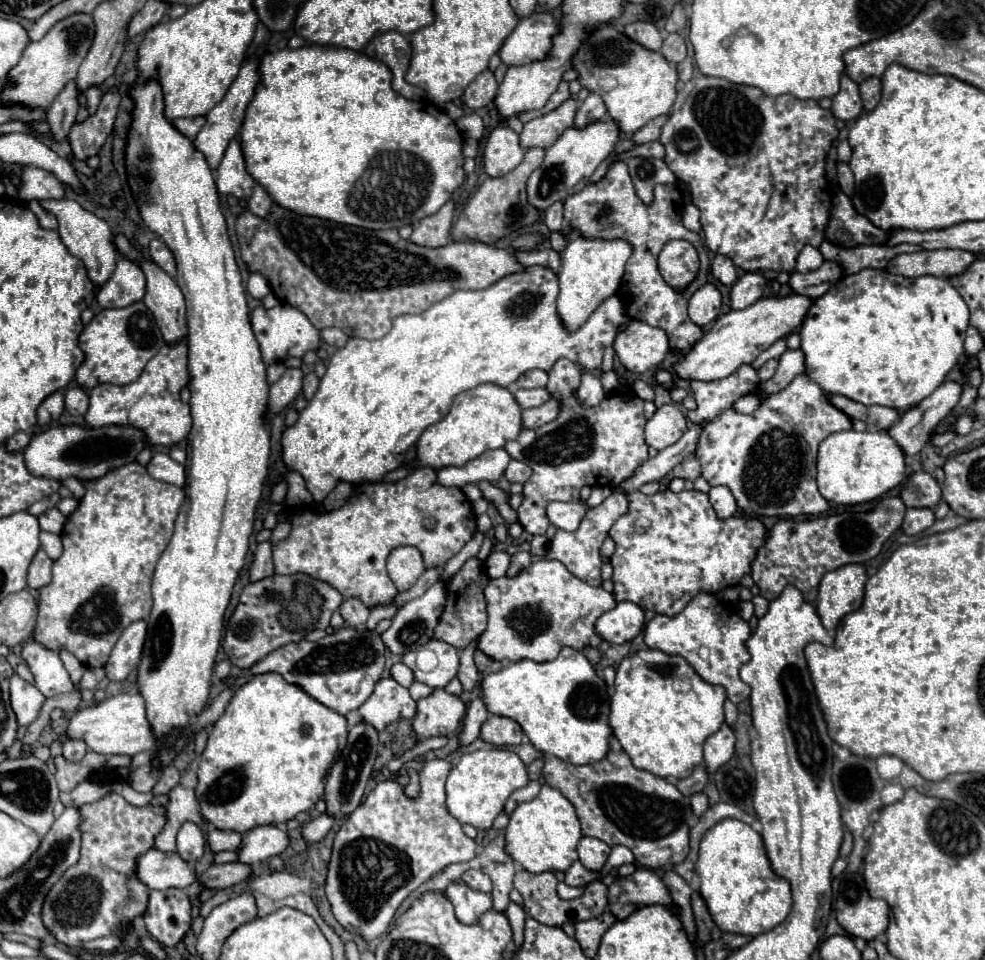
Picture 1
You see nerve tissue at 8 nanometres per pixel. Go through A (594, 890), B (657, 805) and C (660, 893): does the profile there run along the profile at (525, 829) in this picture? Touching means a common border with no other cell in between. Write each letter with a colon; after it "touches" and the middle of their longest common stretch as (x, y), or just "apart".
A: touches (533, 872)
B: touches (570, 804)
C: apart

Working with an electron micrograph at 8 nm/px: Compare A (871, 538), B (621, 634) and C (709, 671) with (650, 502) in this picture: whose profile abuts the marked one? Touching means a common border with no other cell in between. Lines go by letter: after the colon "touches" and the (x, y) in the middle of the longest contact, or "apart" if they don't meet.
A: touches (758, 550)
B: touches (634, 604)
C: touches (686, 605)

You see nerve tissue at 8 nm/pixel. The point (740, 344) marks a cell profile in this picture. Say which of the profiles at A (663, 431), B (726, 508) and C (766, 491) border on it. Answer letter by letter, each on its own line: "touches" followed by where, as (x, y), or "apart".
A: apart
B: apart
C: touches (719, 378)

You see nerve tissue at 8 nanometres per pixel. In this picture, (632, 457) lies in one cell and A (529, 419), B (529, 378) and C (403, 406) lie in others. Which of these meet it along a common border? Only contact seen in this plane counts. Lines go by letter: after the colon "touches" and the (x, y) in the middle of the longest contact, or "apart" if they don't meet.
A: touches (547, 422)
B: touches (547, 380)
C: touches (568, 360)

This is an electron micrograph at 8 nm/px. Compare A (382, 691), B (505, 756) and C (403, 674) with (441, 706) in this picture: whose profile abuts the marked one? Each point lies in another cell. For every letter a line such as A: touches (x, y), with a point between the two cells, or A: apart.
A: touches (415, 710)
B: apart
C: apart

